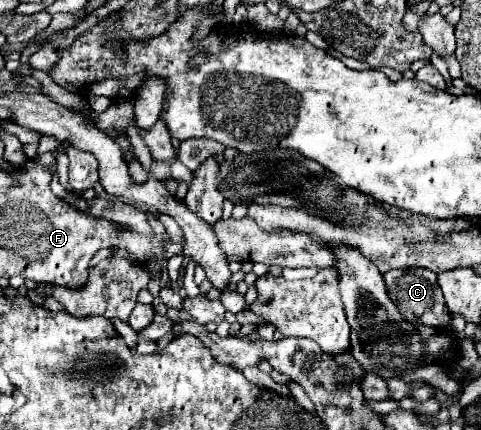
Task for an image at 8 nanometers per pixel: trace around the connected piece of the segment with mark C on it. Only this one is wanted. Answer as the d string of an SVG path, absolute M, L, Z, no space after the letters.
M424 267L392 269L392 271L384 273L384 281L386 281L386 291L392 297L392 301L396 303L398 311L412 325L428 325L432 329L440 329L452 317L448 313L448 307L444 305L444 299L442 299L438 281L436 281L436 273L432 273L430 269L424 269Z

